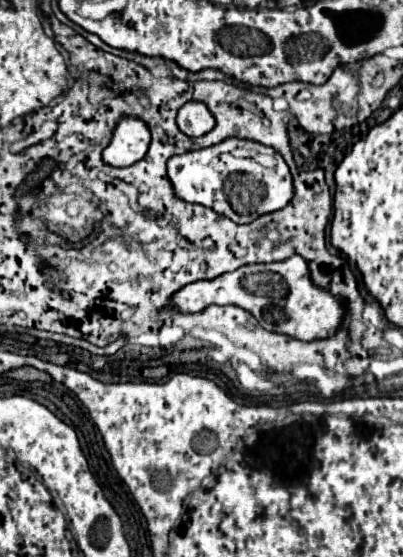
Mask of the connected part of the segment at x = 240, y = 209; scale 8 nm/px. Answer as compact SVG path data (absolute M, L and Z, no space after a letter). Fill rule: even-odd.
M238 137L172 157L168 161L168 177L174 183L178 197L210 207L216 213L230 217L234 223L252 223L260 215L284 209L294 195L292 175L284 157L274 147ZM228 177L230 181L236 181L230 183L230 199L224 193L224 183ZM240 181L246 183L242 185Z

